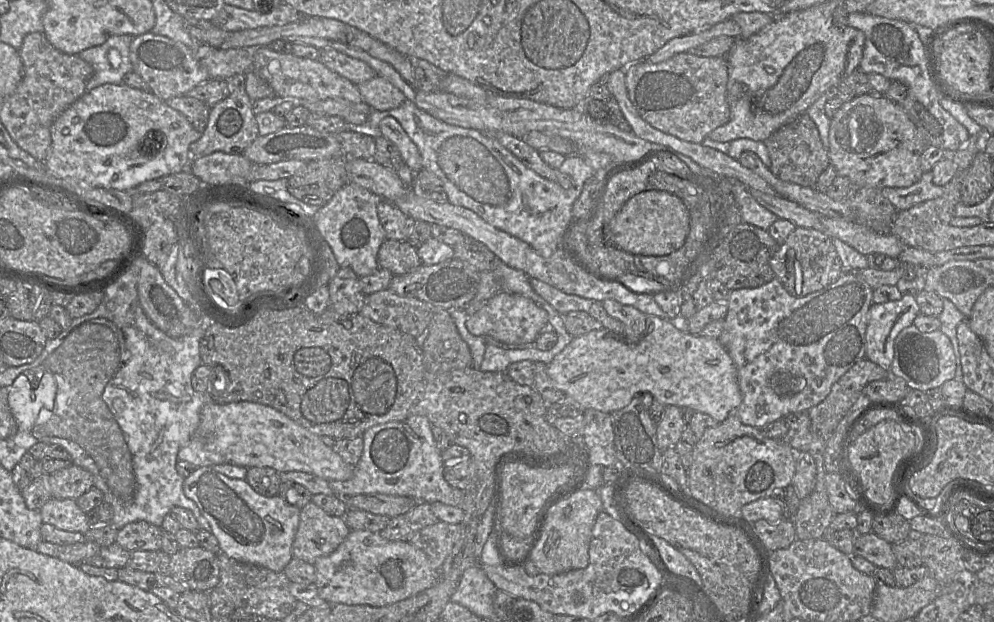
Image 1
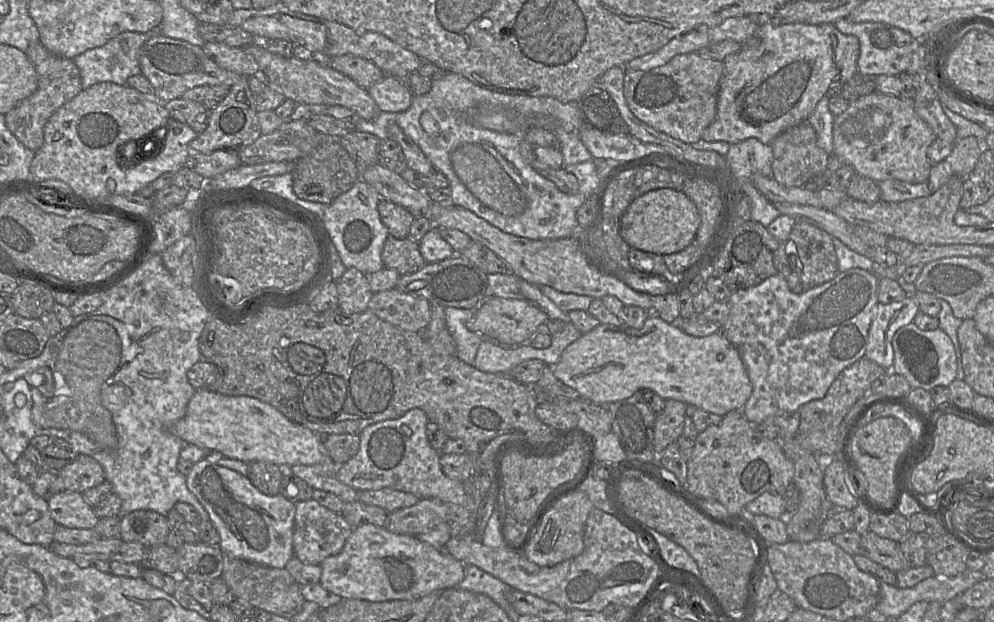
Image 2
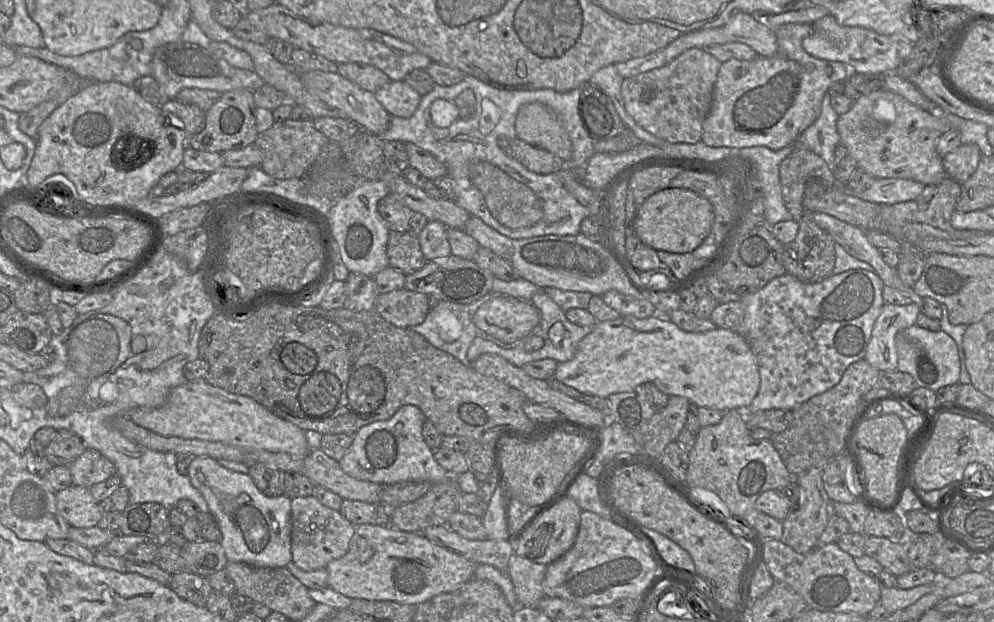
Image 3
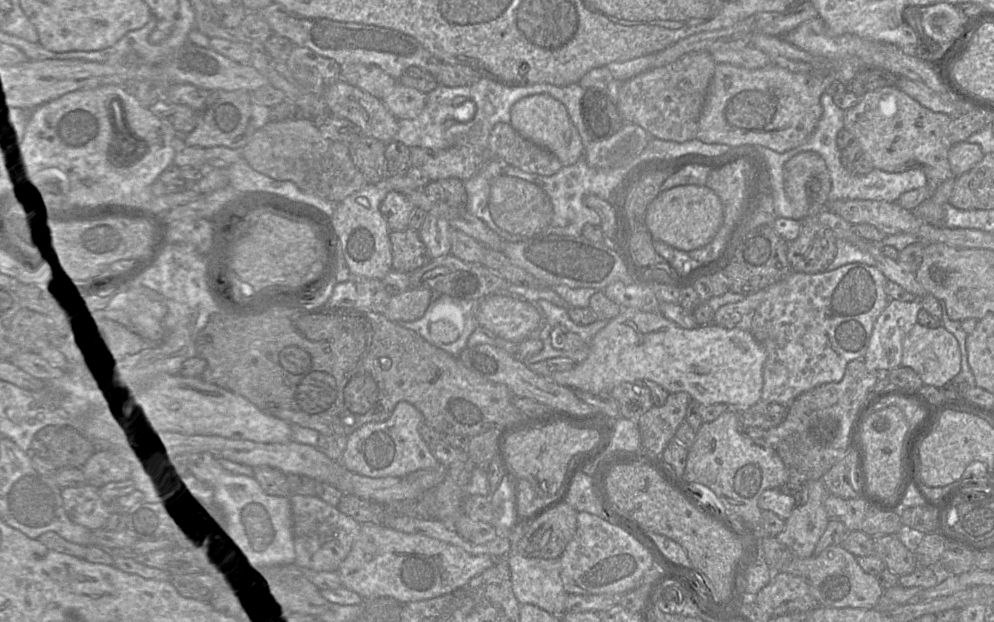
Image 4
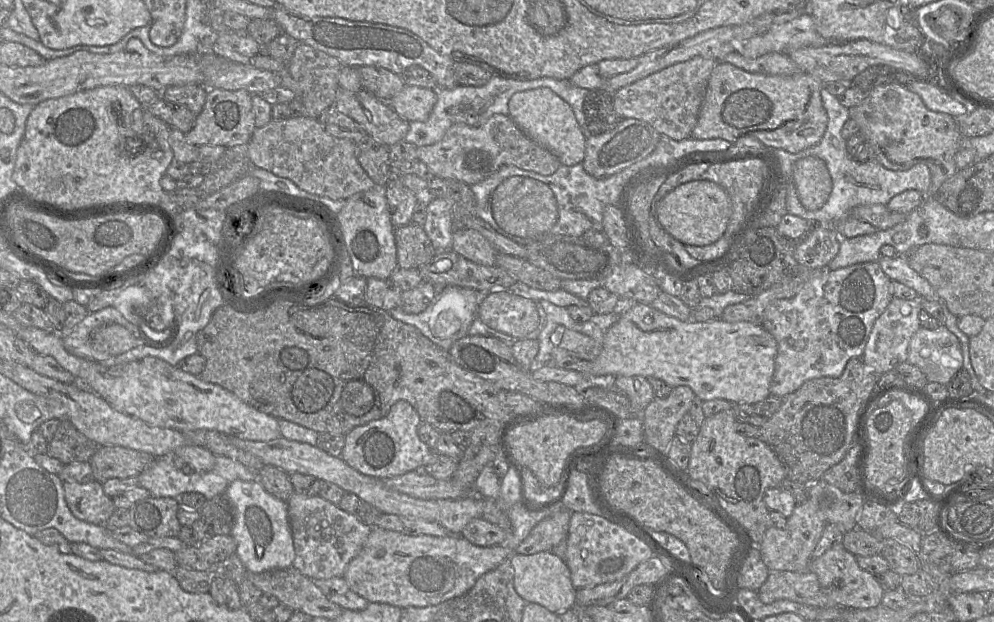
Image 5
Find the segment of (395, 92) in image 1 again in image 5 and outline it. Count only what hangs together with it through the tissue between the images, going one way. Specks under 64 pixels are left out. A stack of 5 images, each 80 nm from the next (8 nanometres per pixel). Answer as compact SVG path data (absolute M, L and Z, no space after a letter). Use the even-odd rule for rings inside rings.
M404 86L387 103L408 122L428 120L437 101L435 89L418 86Z

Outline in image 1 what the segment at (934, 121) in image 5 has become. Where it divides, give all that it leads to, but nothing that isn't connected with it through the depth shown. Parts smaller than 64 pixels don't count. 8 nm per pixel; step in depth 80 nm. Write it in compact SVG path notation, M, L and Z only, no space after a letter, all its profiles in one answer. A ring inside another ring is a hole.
M869 93L845 102L830 120L828 155L837 174L849 178L852 184L872 187L909 187L920 180L923 171L920 157L930 144L911 122L900 104L884 95Z

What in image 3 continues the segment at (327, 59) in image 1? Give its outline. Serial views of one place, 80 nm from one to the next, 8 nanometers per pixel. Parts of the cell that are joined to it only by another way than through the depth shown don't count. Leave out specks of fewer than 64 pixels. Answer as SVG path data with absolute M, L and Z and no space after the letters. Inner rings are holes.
M339 63L337 72L362 89L375 93L391 82L391 79L379 68L363 63Z

